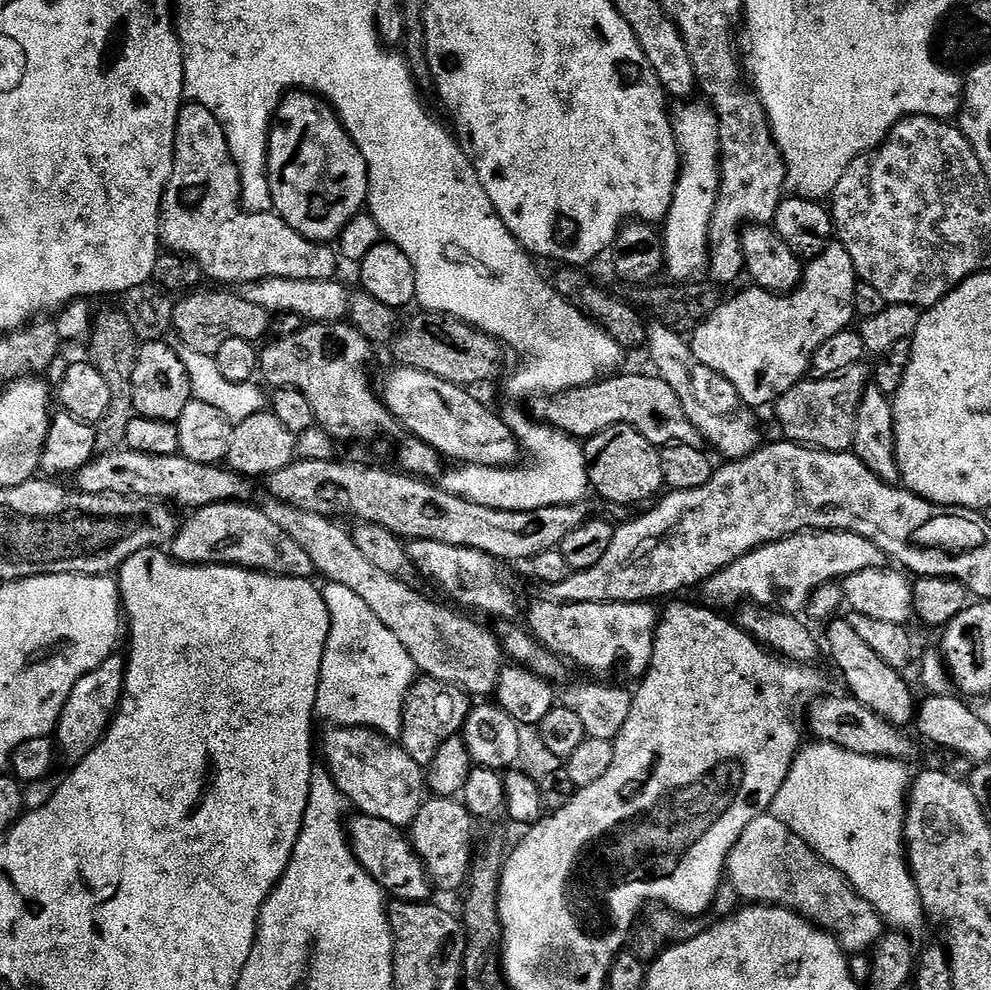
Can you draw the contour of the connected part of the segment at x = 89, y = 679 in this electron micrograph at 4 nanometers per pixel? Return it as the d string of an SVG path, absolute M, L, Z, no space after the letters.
M113 654L102 662L90 674L78 678L74 690L70 690L70 698L66 698L66 706L62 706L62 714L56 723L54 739L58 745L61 757L69 760L69 765L75 766L94 750L108 732L108 726L116 715L120 706L120 699L124 693L124 665L125 657Z

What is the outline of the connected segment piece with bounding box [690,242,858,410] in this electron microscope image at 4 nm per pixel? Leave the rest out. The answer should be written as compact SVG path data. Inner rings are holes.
M833 242L826 250L822 250L822 254L807 261L800 284L791 292L781 294L749 286L745 292L721 302L691 333L694 358L698 358L702 366L708 366L731 382L740 396L741 404L753 410L760 410L763 404L775 405L780 396L786 394L786 390L809 375L814 350L818 350L826 338L834 338L834 334L845 331L851 325L848 323L856 316L854 290L857 283L858 277L854 262L850 262L850 254L846 254L839 242Z

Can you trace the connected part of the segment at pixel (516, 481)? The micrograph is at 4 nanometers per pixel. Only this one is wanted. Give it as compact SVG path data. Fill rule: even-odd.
M505 411L503 418L510 426L512 435L520 441L521 449L532 459L529 464L521 463L510 468L487 468L477 464L456 466L453 472L443 473L442 487L450 494L478 502L478 506L511 512L542 510L542 506L562 506L583 501L587 497L584 495L589 495L590 485L581 441L548 424L537 422L527 411L524 412Z

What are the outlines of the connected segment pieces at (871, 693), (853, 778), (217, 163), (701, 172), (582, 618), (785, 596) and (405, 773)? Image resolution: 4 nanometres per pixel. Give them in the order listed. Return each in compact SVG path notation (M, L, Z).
M833 618L827 621L825 628L828 628L824 632L825 641L823 640L826 645L826 656L828 652L829 658L836 663L836 668L848 687L845 688L847 695L862 702L862 706L874 710L874 714L886 718L886 722L890 722L896 728L907 729L915 721L918 704L915 699L912 701L912 692L904 681L905 673L882 662L882 658L878 658L878 653L855 632L854 626L850 626L846 618Z
M812 742L812 745L801 747L797 752L794 762L790 766L790 774L786 774L786 782L782 782L782 786L778 790L778 794L774 798L770 812L778 818L778 822L782 822L794 834L798 834L798 838L802 838L802 842L806 842L806 846L810 846L816 851L821 858L830 866L834 866L834 870L841 872L850 882L850 886L862 898L866 898L866 902L870 902L874 906L874 910L880 915L881 920L889 929L897 932L903 932L905 936L910 938L913 949L919 950L924 947L926 937L924 937L924 924L926 925L926 917L924 915L924 907L922 900L918 894L918 888L912 877L912 871L908 868L906 859L906 845L904 843L904 814L906 811L906 801L908 798L908 790L910 787L910 775L903 763L899 760L887 760L886 758L878 758L877 756L867 756L866 754L854 754L850 750L842 750L833 744L821 744Z
M185 103L181 107L178 114L178 122L176 123L176 157L174 158L174 170L168 179L168 185L164 187L164 197L160 203L160 238L165 249L180 252L183 256L194 258L198 262L198 266L204 272L205 277L210 281L217 280L220 286L239 286L249 284L250 282L258 282L266 278L302 278L303 280L331 280L337 275L336 260L338 256L335 251L332 252L327 243L307 240L302 234L298 234L298 230L294 230L286 223L281 216L277 216L275 211L267 212L246 212L243 204L240 202L240 175L238 174L238 166L234 162L234 158L230 154L230 146L226 142L226 134L222 130L222 126L218 122L218 118L214 118L214 114L210 110L206 110L206 106L201 104Z
M680 102L671 109L672 129L680 151L680 177L672 205L662 221L664 268L676 282L688 282L708 263L708 227L720 194L720 127L707 103Z
M551 598L540 600L528 612L527 627L540 643L565 661L577 664L588 672L608 672L615 664L624 663L624 668L635 678L643 677L652 661L656 641L658 608L652 602L639 604L562 604Z
M796 532L793 536L787 536L781 540L775 540L773 544L764 544L760 548L756 548L752 552L747 552L742 558L738 558L730 566L726 566L722 571L714 573L711 578L704 581L702 587L699 589L699 599L703 601L707 607L713 610L728 610L733 606L739 605L741 602L751 602L754 604L762 604L766 608L774 608L781 612L791 612L793 614L800 614L807 609L808 599L812 597L812 591L818 586L822 586L831 580L839 581L841 578L849 576L850 574L858 574L862 570L870 570L871 568L883 568L886 564L886 557L882 550L878 550L878 546L874 546L874 542L866 542L866 538L862 538L858 534L850 534L849 532Z
M332 726L327 729L329 732L324 736L324 760L332 781L338 786L338 790L344 796L345 801L349 805L356 807L357 813L365 816L373 816L374 818L382 818L386 822L390 822L394 826L402 829L407 829L414 822L414 818L418 814L420 807L424 805L426 799L426 772L418 766L418 762L414 762L414 758L410 758L410 754L406 754L406 750L400 747L399 743L393 742L389 737L384 736L380 732L375 732L373 728L342 728L339 726Z

